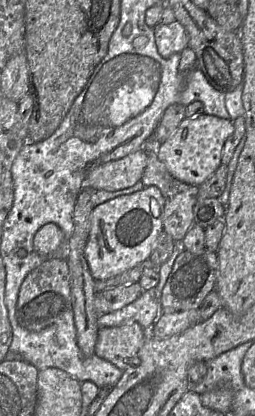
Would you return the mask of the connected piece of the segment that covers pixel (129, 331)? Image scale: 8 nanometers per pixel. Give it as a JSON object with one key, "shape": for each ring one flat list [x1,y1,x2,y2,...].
{"shape":[[137,322,99,328,94,355,125,371,139,365,138,352,146,338,146,331]]}

